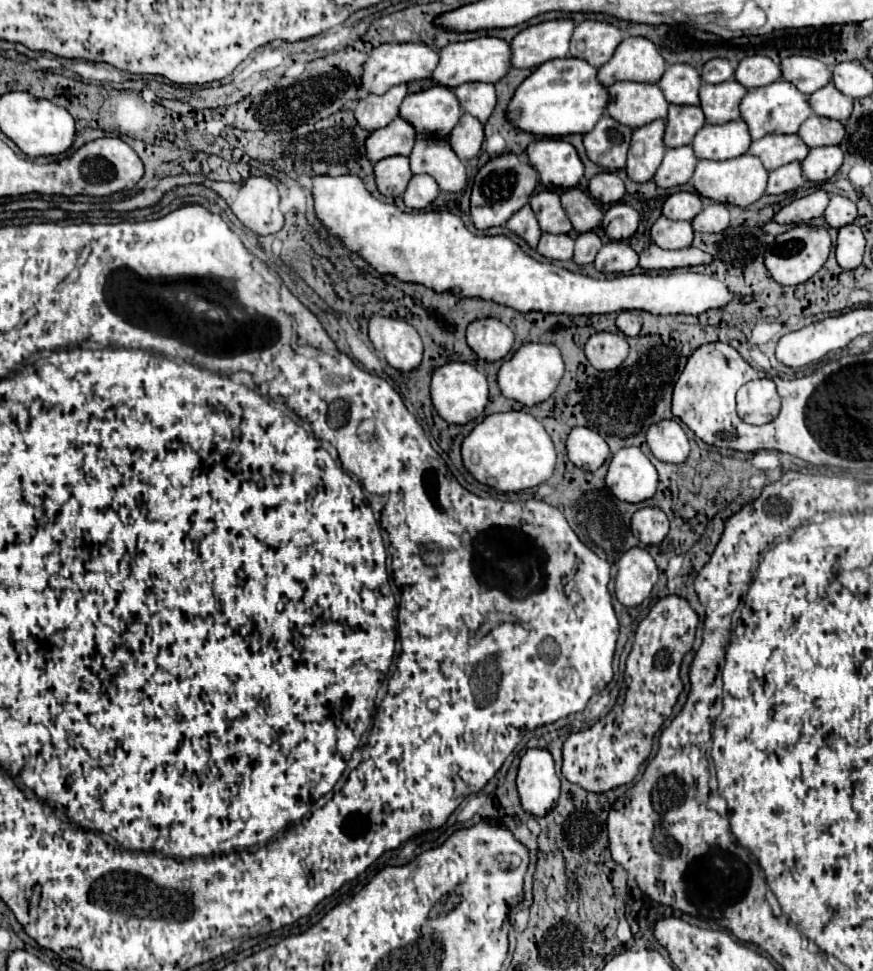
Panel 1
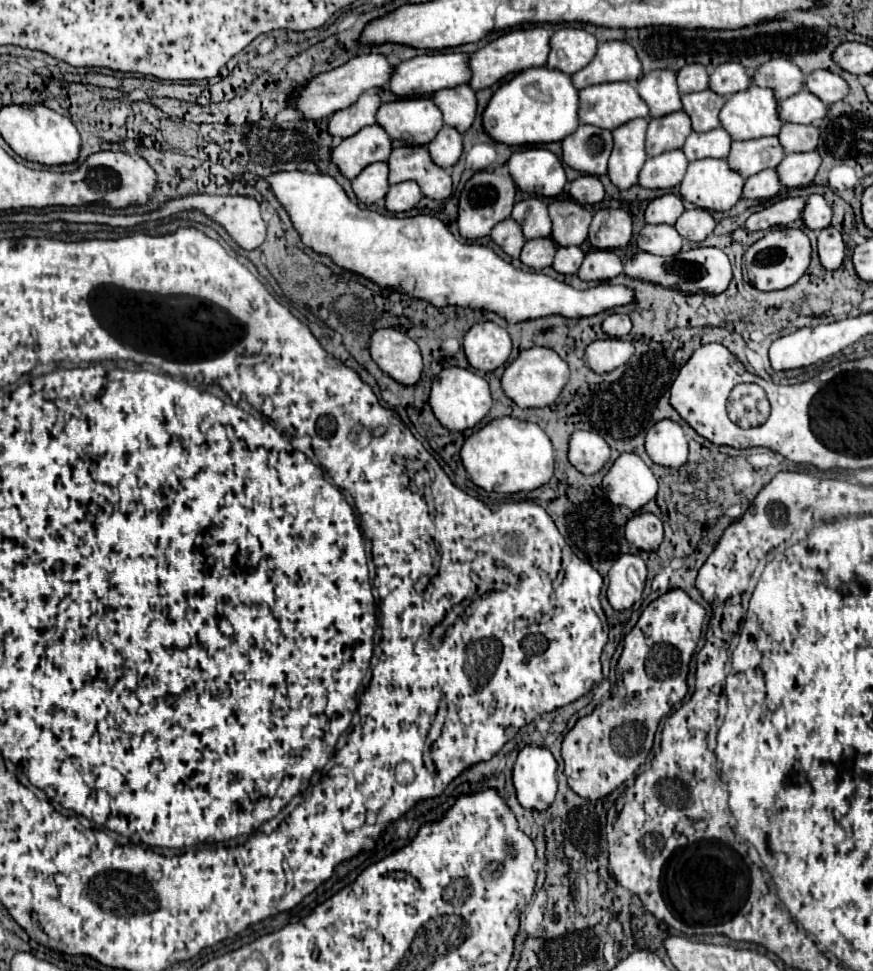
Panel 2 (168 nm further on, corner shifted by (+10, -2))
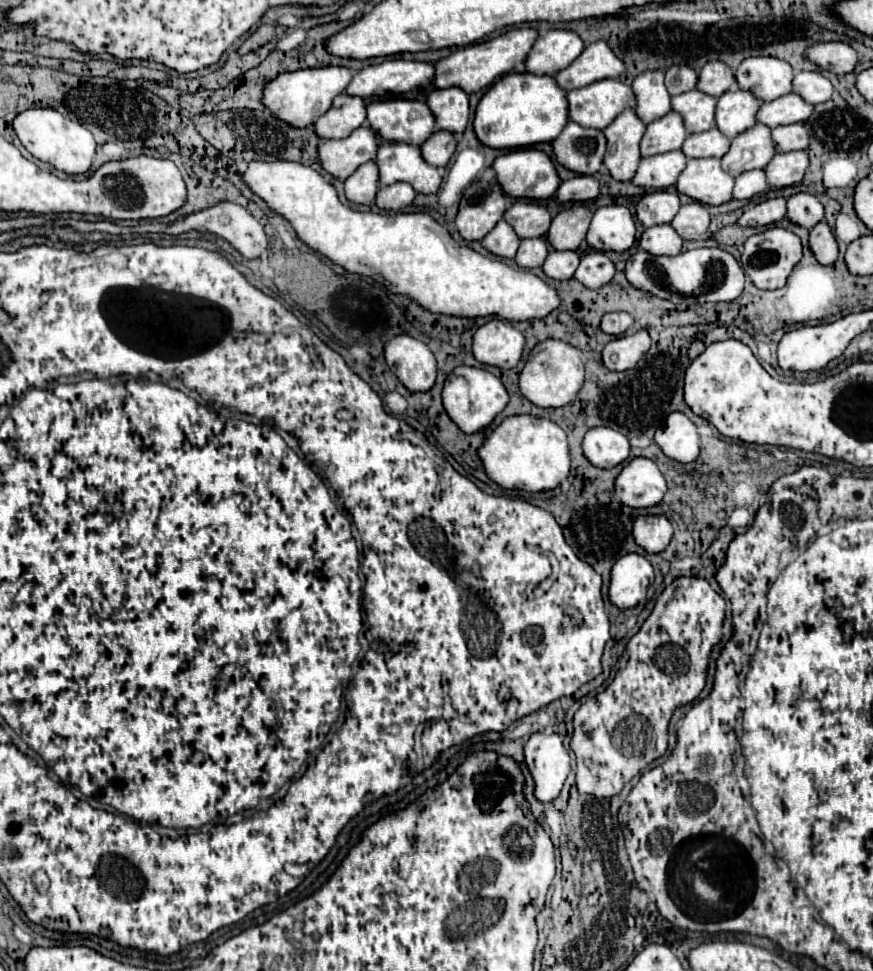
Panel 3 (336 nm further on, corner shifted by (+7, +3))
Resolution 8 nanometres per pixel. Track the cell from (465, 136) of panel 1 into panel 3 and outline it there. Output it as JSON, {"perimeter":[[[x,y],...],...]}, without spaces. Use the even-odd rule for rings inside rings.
{"perimeter":[[[437,130],[437,134],[433,134],[433,138],[429,138],[429,142],[425,142],[421,146],[421,152],[425,154],[425,162],[429,162],[431,166],[447,166],[453,152],[455,152],[455,136],[447,130]]]}

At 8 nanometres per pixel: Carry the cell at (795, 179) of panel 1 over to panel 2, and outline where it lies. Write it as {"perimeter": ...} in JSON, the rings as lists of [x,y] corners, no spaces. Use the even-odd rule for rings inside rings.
{"perimeter":[[[764,169],[744,181],[742,197],[746,199],[770,199],[780,191],[780,181],[774,169]]]}

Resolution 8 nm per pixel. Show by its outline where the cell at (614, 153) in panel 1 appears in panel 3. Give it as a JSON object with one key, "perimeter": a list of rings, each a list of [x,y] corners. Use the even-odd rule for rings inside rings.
{"perimeter":[[[569,122],[553,140],[557,160],[577,174],[595,174],[603,166],[605,146],[603,130],[583,128],[577,122]]]}

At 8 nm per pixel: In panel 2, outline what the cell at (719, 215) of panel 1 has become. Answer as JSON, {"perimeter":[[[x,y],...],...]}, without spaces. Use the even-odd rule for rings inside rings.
{"perimeter":[[[690,209],[690,211],[684,211],[678,217],[674,227],[684,239],[688,239],[692,243],[700,243],[714,231],[716,223],[714,223],[710,211],[706,211],[706,209]]]}

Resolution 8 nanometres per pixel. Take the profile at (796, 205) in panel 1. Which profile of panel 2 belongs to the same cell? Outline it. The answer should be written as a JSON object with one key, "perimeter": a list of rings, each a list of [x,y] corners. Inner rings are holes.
{"perimeter":[[[788,197],[788,199],[776,201],[770,207],[752,213],[746,219],[744,227],[748,231],[760,231],[760,229],[776,227],[776,225],[788,225],[788,223],[800,219],[804,205],[806,205],[806,201],[802,197]]]}

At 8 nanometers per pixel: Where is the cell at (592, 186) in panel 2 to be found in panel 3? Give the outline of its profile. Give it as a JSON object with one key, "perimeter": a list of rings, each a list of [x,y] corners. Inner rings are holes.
{"perimeter":[[[575,176],[571,180],[561,182],[557,190],[557,198],[561,202],[587,202],[597,198],[599,182],[593,176]]]}

